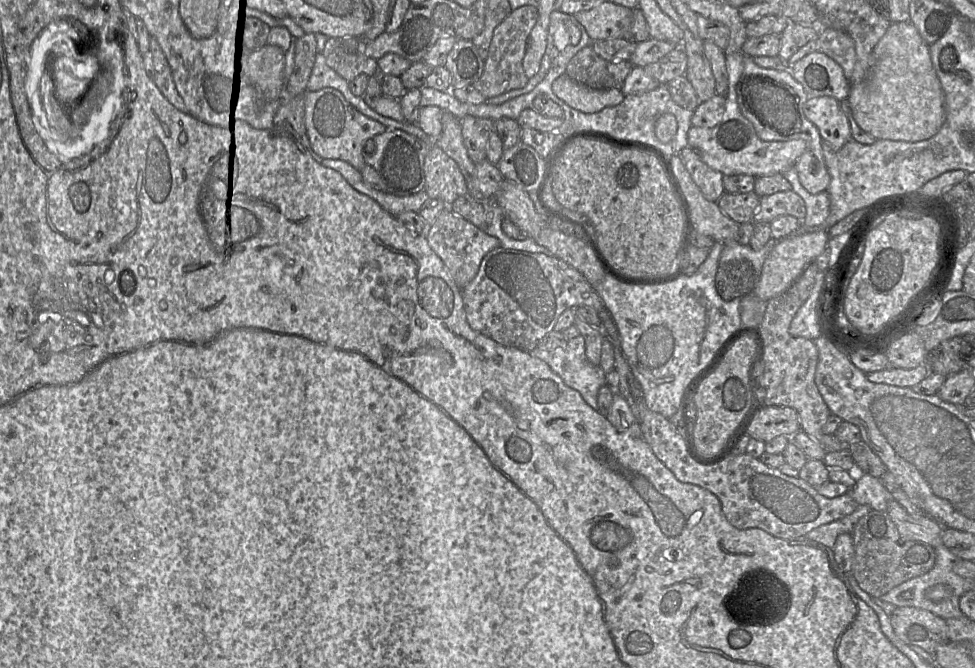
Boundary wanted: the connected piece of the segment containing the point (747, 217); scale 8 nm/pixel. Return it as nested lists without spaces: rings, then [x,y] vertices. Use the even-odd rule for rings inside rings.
[[[754,192],[727,193],[717,201],[722,212],[737,224],[752,222],[760,204],[760,197]]]

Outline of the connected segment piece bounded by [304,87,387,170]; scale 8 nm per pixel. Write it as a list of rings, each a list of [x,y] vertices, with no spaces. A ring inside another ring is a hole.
[[[326,87],[318,91],[305,92],[305,124],[313,151],[323,158],[347,161],[362,169],[365,161],[365,144],[369,139],[387,131],[387,127],[355,108],[335,88]]]

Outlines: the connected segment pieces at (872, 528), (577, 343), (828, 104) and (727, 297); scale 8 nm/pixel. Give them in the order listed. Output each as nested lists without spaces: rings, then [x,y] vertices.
[[[870,510],[859,519],[853,532],[852,574],[860,588],[880,598],[901,583],[929,572],[935,565],[935,549],[930,544],[903,536],[885,511]]]
[[[579,335],[565,347],[554,351],[535,348],[529,353],[544,361],[570,388],[578,391],[585,402],[601,414],[597,403],[599,389],[605,385],[605,373],[591,364],[585,354],[585,339]]]
[[[810,97],[803,106],[803,112],[833,151],[840,150],[851,139],[849,121],[835,98]]]
[[[734,260],[719,264],[715,276],[715,287],[724,301],[731,301],[753,292],[756,281],[756,272],[751,262]]]

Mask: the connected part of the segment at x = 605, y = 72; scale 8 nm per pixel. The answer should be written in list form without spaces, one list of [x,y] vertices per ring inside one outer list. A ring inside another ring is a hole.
[[[592,44],[578,51],[569,61],[565,74],[579,84],[592,89],[620,89],[630,73],[633,65],[630,61],[607,61],[600,57],[593,49]]]

